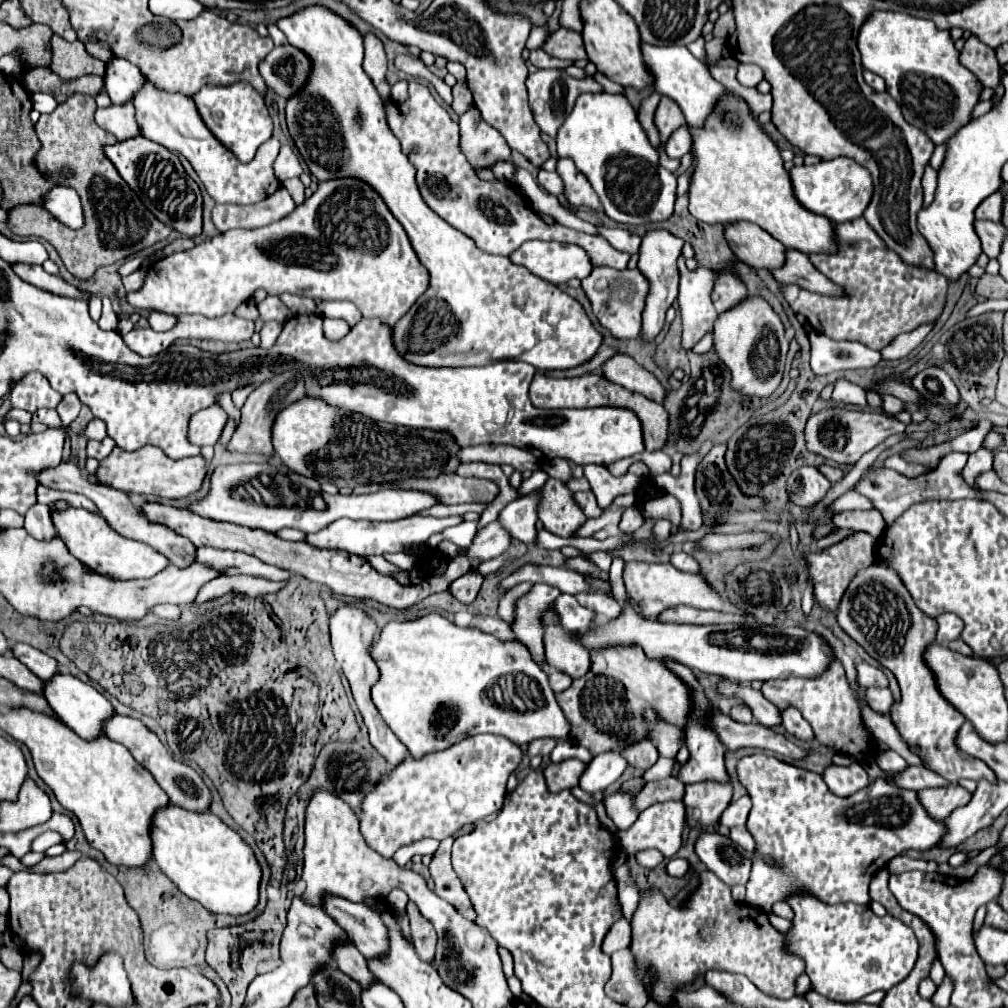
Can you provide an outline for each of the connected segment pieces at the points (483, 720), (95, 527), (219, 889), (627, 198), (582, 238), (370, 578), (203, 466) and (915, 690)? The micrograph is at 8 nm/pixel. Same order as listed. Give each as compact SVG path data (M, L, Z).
M431 612L427 616L421 616L417 620L407 620L407 622L389 622L379 638L371 644L371 658L375 660L375 664L379 666L379 680L375 682L375 686L371 688L371 700L375 704L375 708L379 710L379 714L383 716L383 720L387 722L387 726L393 730L393 734L407 746L409 754L411 756L425 756L429 752L437 752L437 750L445 750L445 748L451 748L453 744L457 744L459 740L463 740L463 736L475 736L475 734L485 734L485 732L491 732L491 734L501 734L509 740L513 740L515 744L519 746L527 746L529 740L535 740L535 738L557 738L557 740L569 740L569 724L567 724L567 718L563 716L557 700L555 700L555 694L549 686L549 678L545 676L545 672L531 660L531 654L529 650L525 648L525 644L521 642L501 642L497 640L495 636L491 634L485 634L485 632L479 632L479 628L461 628L461 626L455 626L453 622L449 622L445 616L437 614L437 612Z
M51 508L53 526L57 528L57 536L67 544L67 550L85 566L95 568L99 574L115 576L115 580L133 580L133 578L153 578L163 568L169 566L169 560L155 552L151 546L119 536L103 516L91 514L83 508L65 508L55 510Z
M167 804L153 816L151 856L159 870L191 900L201 902L215 914L247 914L259 902L261 868L253 850L241 836L223 824L215 814L189 812L175 804Z
M607 92L581 94L575 102L571 116L559 128L557 156L559 158L567 156L567 158L575 160L577 170L581 174L585 174L585 178L589 180L589 184L593 186L593 190L601 198L605 212L611 220L621 222L621 224L641 226L641 224L665 222L673 216L677 180L671 172L667 172L665 168L659 166L659 154L657 154L655 146L651 146L651 142L647 140L647 136L637 120L637 114L625 96L619 96L619 94L615 96L615 94L607 94Z
M409 80L407 100L405 102L389 100L385 108L393 134L401 140L403 152L417 168L417 184L423 200L453 228L467 234L477 244L477 248L489 254L509 256L515 248L519 248L527 240L571 242L585 248L595 266L613 266L619 270L627 268L631 254L615 250L605 238L589 236L585 232L565 228L561 224L547 226L531 210L527 200L519 192L515 192L515 188L507 188L505 184L489 184L477 178L475 170L459 150L457 122L453 122L449 112L437 104L437 100L433 98L433 94L425 84Z
M143 502L141 508L143 508L143 516L147 516L149 520L159 520L159 524L167 524L169 528L175 528L175 532L179 532L179 536L187 536L187 540L191 540L195 546L211 546L217 550L239 550L239 552L257 556L259 560L263 560L267 564L273 564L277 568L299 574L307 580L327 584L339 596L349 596L349 598L359 598L359 600L363 600L363 598L377 600L379 604L385 604L391 608L409 608L415 602L423 600L425 596L429 596L437 590L449 590L452 581L471 570L471 564L467 557L458 555L449 559L447 570L441 576L427 576L427 578L423 578L423 582L405 588L405 586L399 586L393 578L383 576L377 570L373 570L369 566L369 562L361 556L353 556L353 554L329 550L329 548L315 548L307 542L289 542L289 540L283 540L275 534L245 528L239 524L207 520L191 510L167 506L161 502Z
M145 446L135 452L125 452L121 448L115 448L115 452L111 452L99 464L99 470L97 470L97 478L105 486L111 486L123 492L141 494L141 496L159 496L169 500L181 500L199 492L205 474L207 474L207 462L203 456L171 460L161 448L153 448L153 446Z
M873 562L869 568L861 570L841 600L837 620L839 626L859 646L863 646L869 656L873 656L879 664L895 674L901 688L901 702L891 706L891 722L899 730L909 750L921 758L923 766L949 780L949 784L957 784L963 778L995 780L993 770L983 764L983 760L959 752L955 744L955 736L965 718L939 694L933 674L923 662L927 644L935 640L937 622L915 606L899 576L879 562Z

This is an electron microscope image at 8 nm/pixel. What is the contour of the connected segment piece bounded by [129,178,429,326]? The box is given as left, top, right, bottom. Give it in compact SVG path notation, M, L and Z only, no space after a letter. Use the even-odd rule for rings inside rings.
M345 178L319 182L319 190L283 220L255 230L229 230L199 242L193 250L177 252L155 262L149 268L145 286L139 292L129 294L129 302L139 310L155 308L175 316L201 314L207 318L219 318L249 300L257 288L277 296L291 292L313 300L349 300L361 310L363 318L379 318L383 324L395 326L415 304L415 300L429 288L429 272L423 268L423 264L419 264L419 258L415 256L403 226L395 224L395 216L391 216L391 212L385 208L381 196L375 196L369 184ZM361 216L367 216L367 250L347 246L347 236L353 232L359 234L353 224ZM337 238L345 238L345 244L339 244Z

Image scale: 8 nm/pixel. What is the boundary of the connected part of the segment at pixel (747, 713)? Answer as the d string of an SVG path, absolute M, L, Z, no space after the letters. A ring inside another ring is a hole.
M737 704L737 706L733 706L729 716L731 716L733 720L737 720L737 722L743 722L743 724L749 724L749 722L753 722L751 710L749 710L749 706L745 706L745 704Z

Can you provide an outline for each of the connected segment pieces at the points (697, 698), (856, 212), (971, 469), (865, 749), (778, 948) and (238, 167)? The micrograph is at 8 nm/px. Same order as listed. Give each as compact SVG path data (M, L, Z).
M663 664L665 668L669 668L671 672L675 672L675 676L683 678L683 682L689 684L689 694L691 694L691 712L687 716L687 724L685 724L685 746L691 752L691 758L687 764L683 764L681 772L679 772L679 780L683 784L693 784L693 782L703 782L703 780L717 780L717 782L729 782L727 770L725 770L725 746L721 744L721 740L717 738L713 726L711 726L711 714L713 714L713 704L711 700L705 696L703 686L699 684L699 680L695 678L695 674L691 672L691 668L683 668L683 664Z
M833 158L833 160L823 160L815 166L793 166L791 172L791 184L793 184L793 194L799 200L799 204L813 214L825 216L831 222L847 222L859 218L865 208L871 202L873 194L873 182L867 172L867 168L855 164L851 158Z
M981 448L981 450L977 450L975 454L969 456L969 462L967 462L965 468L961 470L961 476L963 476L963 480L965 480L971 488L979 490L977 484L975 484L975 480L977 480L979 474L989 472L991 466L993 466L993 452L987 452L987 448Z
M831 660L831 668L823 672L823 676L817 678L787 678L787 680L769 680L761 688L763 696L769 698L773 704L779 706L779 710L785 710L787 706L795 706L801 710L803 718L811 724L815 738L825 744L833 746L841 754L853 756L857 762L863 762L865 758L875 756L871 740L871 732L861 720L859 702L853 696L853 690L847 684L843 664L839 660Z
M709 870L701 874L701 886L685 908L673 908L657 890L643 892L631 922L631 950L639 958L641 978L645 976L647 962L653 964L659 976L651 990L651 998L661 1004L669 1004L673 1000L673 988L693 982L695 974L703 974L711 968L745 974L761 992L775 998L791 998L795 994L795 978L805 970L805 966L797 956L783 954L783 934L769 924L765 914L759 916L763 918L761 922L753 912L759 910L737 906L731 898L729 886L715 880Z
M145 80L141 90L133 96L133 106L135 106L135 120L139 124L141 134L145 138L169 148L171 152L183 154L191 162L199 180L203 182L205 190L209 192L209 196L215 202L219 202L219 204L223 204L223 202L257 204L279 188L279 180L273 174L273 162L279 154L279 142L275 138L261 144L255 158L249 164L241 164L207 130L207 126L203 124L203 120L195 108L195 102L189 96L183 96L179 92L163 92L159 88L155 88L149 80Z

